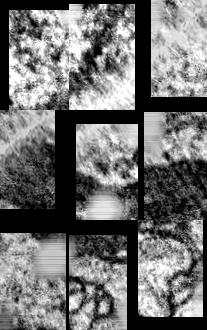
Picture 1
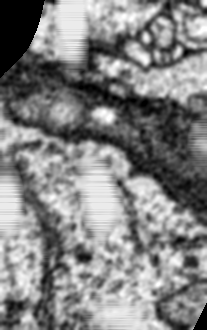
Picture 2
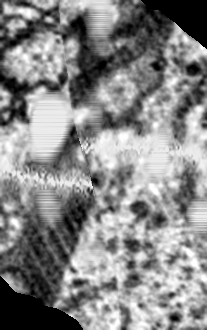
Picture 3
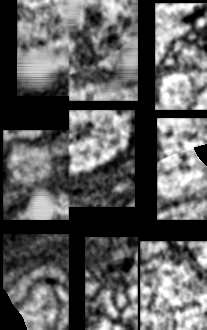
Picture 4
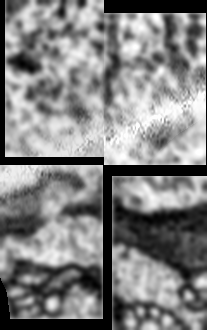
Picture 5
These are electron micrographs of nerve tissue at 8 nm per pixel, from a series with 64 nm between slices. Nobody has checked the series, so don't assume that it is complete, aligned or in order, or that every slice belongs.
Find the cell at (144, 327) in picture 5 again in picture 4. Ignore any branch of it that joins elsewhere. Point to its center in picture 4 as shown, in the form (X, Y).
(192, 56)

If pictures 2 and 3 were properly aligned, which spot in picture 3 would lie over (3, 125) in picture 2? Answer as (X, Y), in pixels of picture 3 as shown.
(175, 82)

